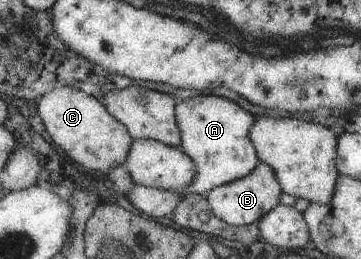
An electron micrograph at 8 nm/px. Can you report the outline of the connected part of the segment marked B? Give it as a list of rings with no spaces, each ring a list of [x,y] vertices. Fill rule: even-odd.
[[[263,162],[257,163],[251,173],[245,174],[241,179],[229,181],[227,184],[218,185],[208,191],[205,198],[211,213],[231,226],[245,226],[256,224],[265,213],[269,213],[274,205],[278,204],[281,187],[273,175],[273,171]]]

